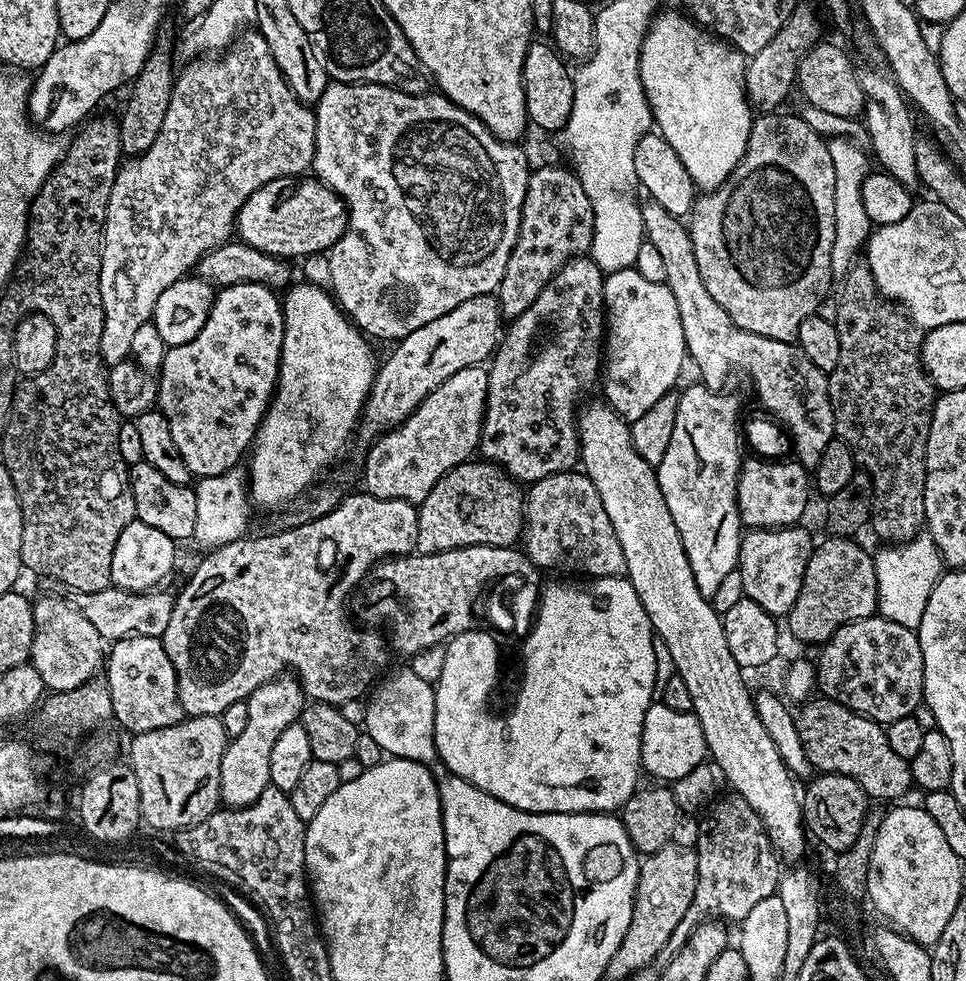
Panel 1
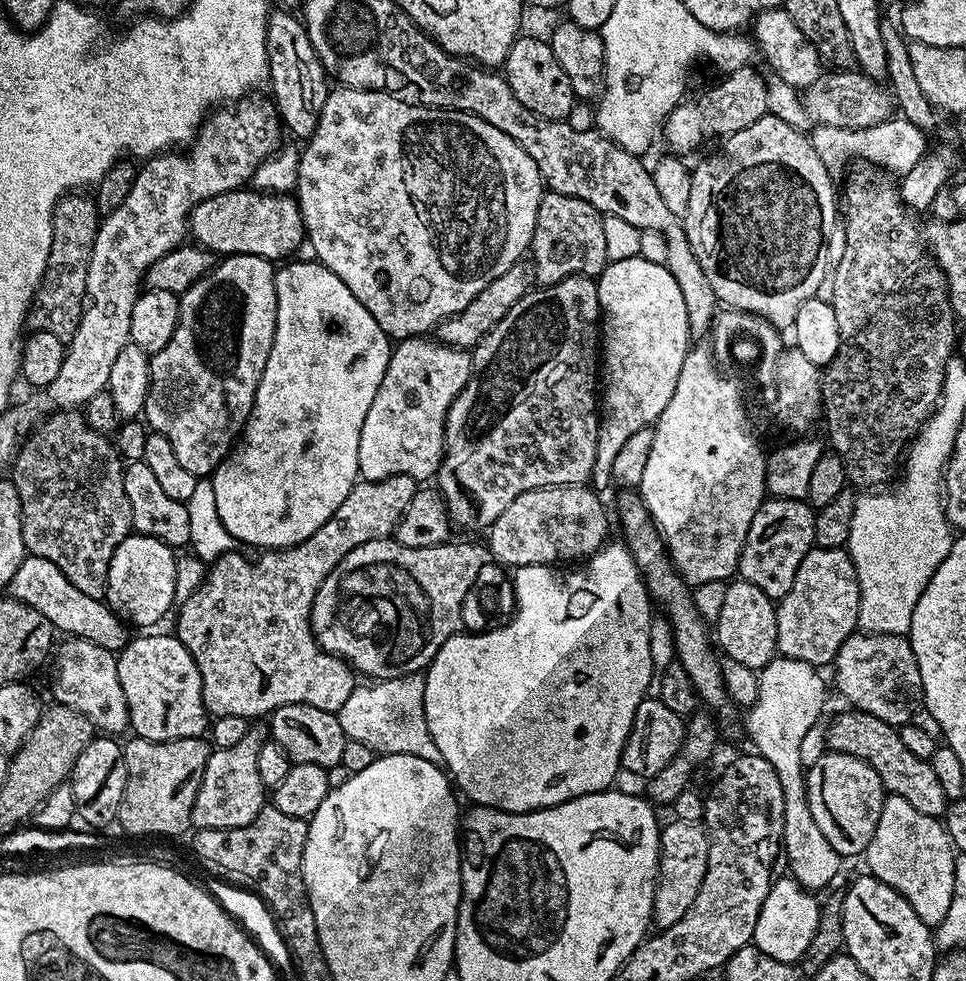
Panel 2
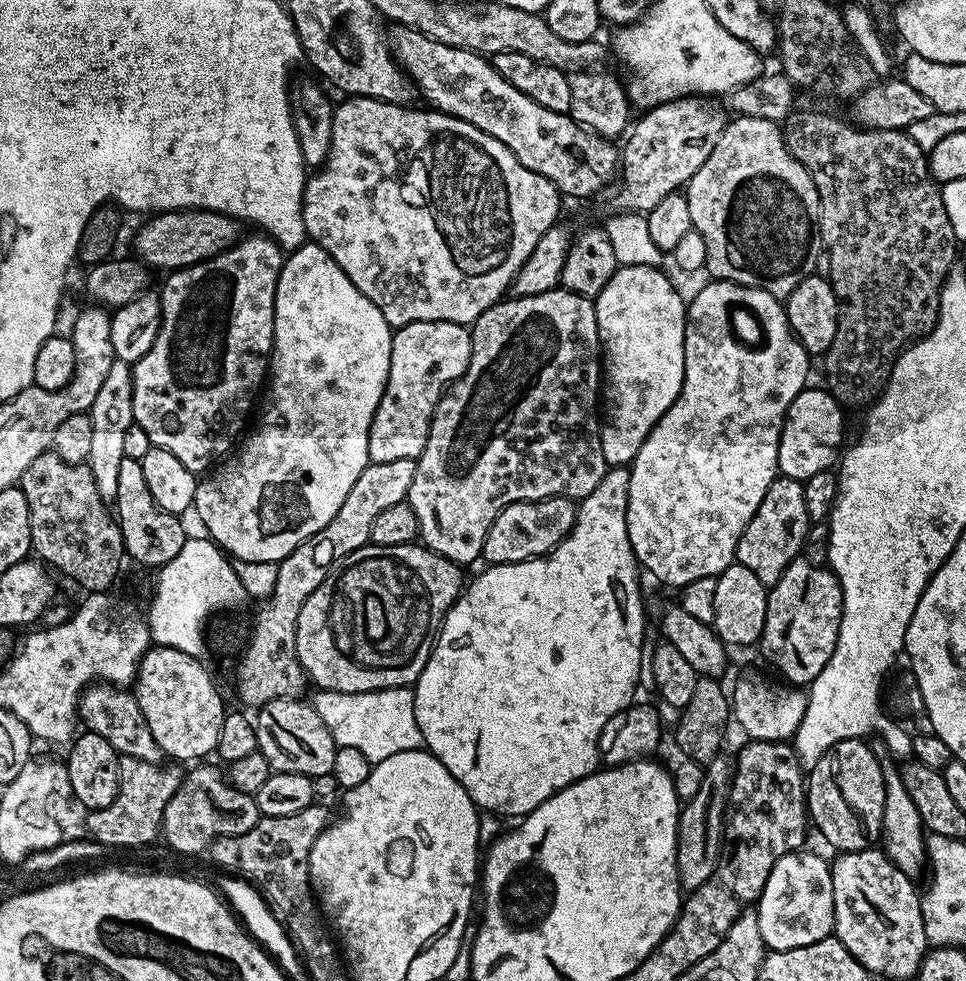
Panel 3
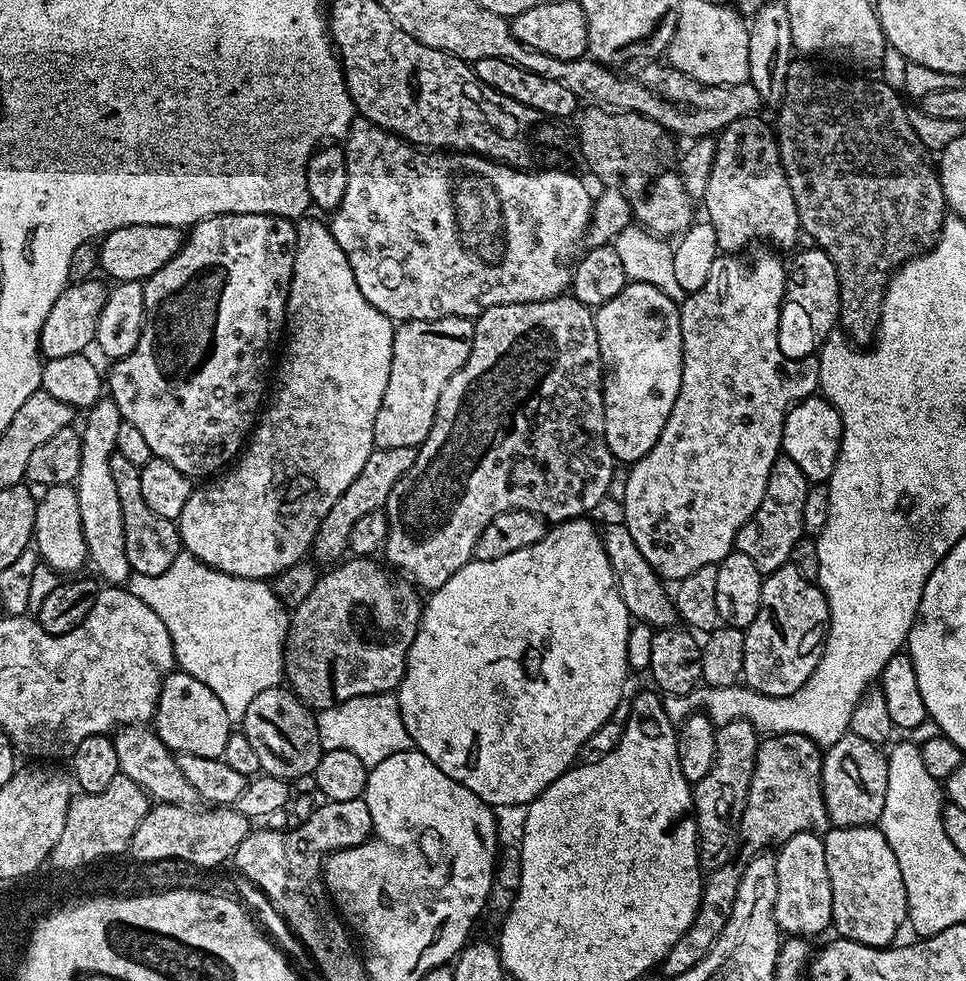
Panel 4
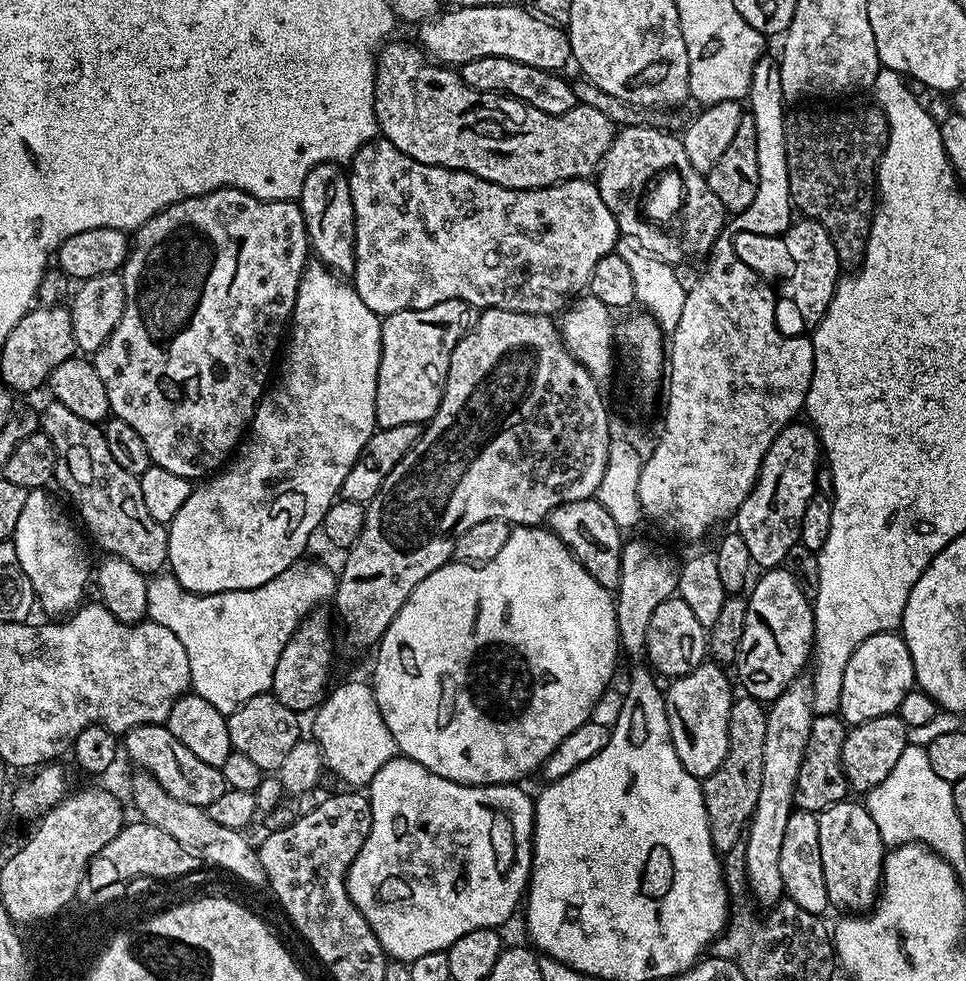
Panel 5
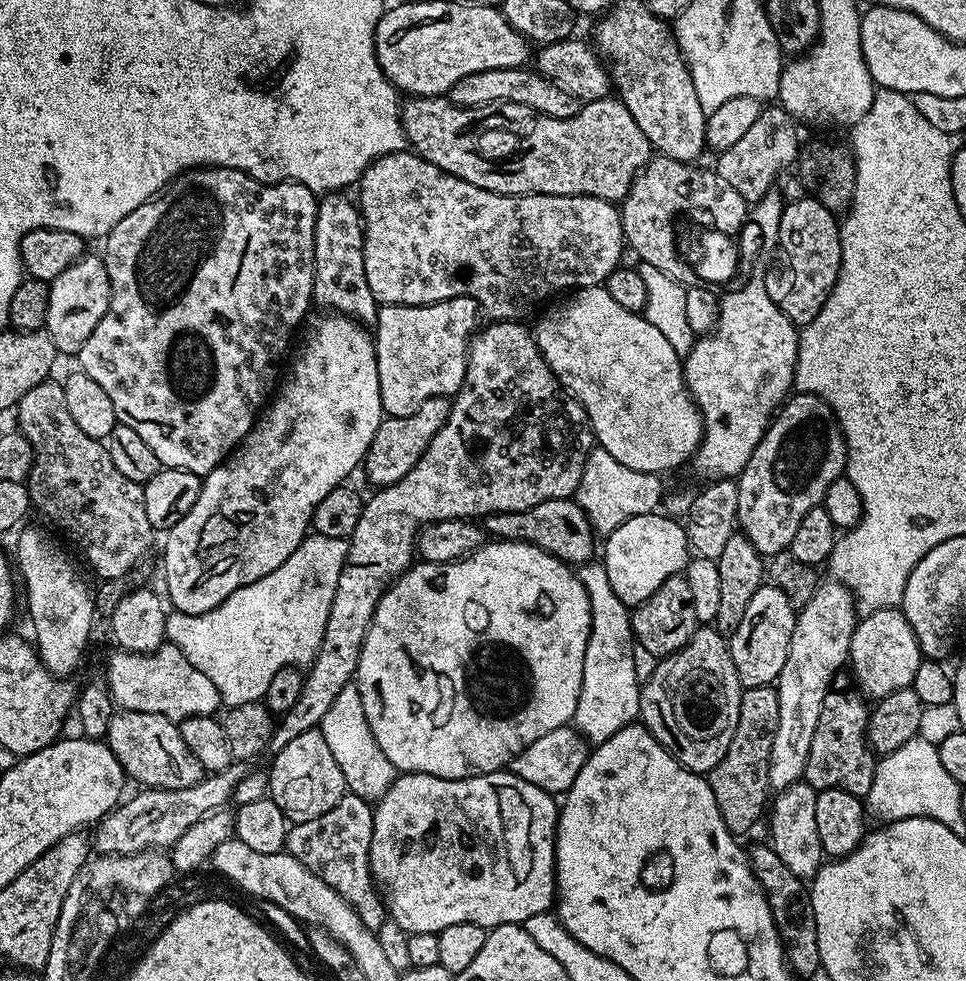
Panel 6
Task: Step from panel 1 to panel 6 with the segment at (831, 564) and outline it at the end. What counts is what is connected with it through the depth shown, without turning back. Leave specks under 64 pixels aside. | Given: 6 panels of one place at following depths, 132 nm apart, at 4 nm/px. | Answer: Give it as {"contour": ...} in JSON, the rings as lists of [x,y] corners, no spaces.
{"contour":[[[771,582],[761,584],[754,598],[750,598],[746,614],[742,614],[742,622],[738,622],[738,630],[730,636],[732,661],[741,689],[775,685],[790,650],[790,638],[794,634],[797,615],[790,598]]]}

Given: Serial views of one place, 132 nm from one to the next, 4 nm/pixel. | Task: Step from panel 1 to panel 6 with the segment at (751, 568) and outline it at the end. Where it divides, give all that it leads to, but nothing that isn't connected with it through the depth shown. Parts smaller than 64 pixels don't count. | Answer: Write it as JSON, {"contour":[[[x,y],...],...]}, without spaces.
{"contour":[[[805,392],[789,395],[773,416],[771,424],[764,432],[762,442],[758,442],[754,454],[750,454],[750,462],[746,462],[736,480],[738,488],[736,523],[739,531],[758,549],[761,557],[771,558],[780,551],[791,549],[794,533],[802,523],[802,518],[806,518],[806,514],[810,514],[812,508],[823,505],[826,490],[835,479],[845,475],[847,467],[848,451],[844,435],[828,403],[814,394]]]}

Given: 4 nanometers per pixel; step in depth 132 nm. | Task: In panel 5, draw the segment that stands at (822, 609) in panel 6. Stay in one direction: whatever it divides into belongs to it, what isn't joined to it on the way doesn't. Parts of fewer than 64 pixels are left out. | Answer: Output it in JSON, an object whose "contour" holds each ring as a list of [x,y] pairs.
{"contour":[[[803,679],[793,680],[777,700],[771,701],[767,709],[766,746],[762,753],[762,790],[758,790],[758,806],[748,821],[746,835],[747,891],[757,905],[775,906],[784,896],[782,882],[782,837],[786,834],[786,822],[790,822],[794,811],[794,786],[798,782],[798,770],[806,750],[812,725],[812,689]]]}

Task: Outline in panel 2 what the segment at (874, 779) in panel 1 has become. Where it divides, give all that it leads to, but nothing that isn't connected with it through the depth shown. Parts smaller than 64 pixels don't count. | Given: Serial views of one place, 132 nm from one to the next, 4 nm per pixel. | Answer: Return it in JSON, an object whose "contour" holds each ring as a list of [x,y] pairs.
{"contour":[[[853,708],[847,711],[836,717],[831,726],[827,727],[827,747],[833,752],[862,758],[867,764],[874,766],[885,791],[906,798],[906,802],[910,802],[910,806],[914,806],[918,814],[943,817],[950,801],[946,790],[942,790],[942,785],[934,774],[931,761],[917,758],[910,753],[903,745],[899,731],[893,725]]]}

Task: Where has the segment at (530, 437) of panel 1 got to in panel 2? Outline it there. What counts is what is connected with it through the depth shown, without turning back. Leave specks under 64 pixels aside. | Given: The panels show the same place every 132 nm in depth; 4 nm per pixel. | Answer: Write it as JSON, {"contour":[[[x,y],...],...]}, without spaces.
{"contour":[[[567,276],[562,282],[537,287],[529,290],[524,299],[514,302],[510,306],[506,318],[490,330],[471,349],[472,373],[464,389],[454,398],[450,410],[446,414],[444,423],[444,457],[440,468],[434,477],[438,491],[444,497],[444,504],[448,508],[448,519],[460,528],[481,528],[487,530],[492,523],[518,498],[518,494],[526,494],[526,490],[539,488],[553,488],[554,486],[570,486],[571,484],[588,484],[596,471],[596,451],[600,437],[600,412],[598,411],[598,341],[602,336],[602,313],[598,302],[596,280],[590,276]]]}

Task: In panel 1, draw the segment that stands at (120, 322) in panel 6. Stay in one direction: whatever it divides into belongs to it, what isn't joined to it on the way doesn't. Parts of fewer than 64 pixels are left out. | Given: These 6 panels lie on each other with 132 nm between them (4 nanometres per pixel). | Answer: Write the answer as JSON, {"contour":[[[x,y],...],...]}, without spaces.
{"contour":[[[235,284],[229,288],[219,289],[212,301],[212,309],[198,334],[190,342],[177,348],[168,348],[164,354],[164,361],[158,373],[158,411],[164,415],[166,422],[170,422],[170,434],[178,446],[178,454],[182,454],[182,462],[186,462],[193,477],[213,476],[223,474],[230,468],[235,468],[241,462],[240,455],[249,451],[250,445],[256,438],[256,430],[260,427],[260,420],[272,402],[272,393],[276,391],[276,375],[280,369],[280,351],[284,337],[284,306],[281,297],[273,289],[261,284]]]}

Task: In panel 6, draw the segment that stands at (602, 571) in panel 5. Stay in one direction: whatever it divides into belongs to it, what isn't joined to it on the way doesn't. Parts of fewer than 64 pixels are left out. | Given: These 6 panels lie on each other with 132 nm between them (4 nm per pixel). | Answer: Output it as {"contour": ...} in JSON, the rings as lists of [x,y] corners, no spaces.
{"contour":[[[572,498],[547,500],[521,512],[496,512],[493,516],[483,517],[482,527],[489,537],[512,540],[516,544],[532,544],[569,566],[589,563],[593,559],[592,551],[598,548],[598,540],[587,514]]]}

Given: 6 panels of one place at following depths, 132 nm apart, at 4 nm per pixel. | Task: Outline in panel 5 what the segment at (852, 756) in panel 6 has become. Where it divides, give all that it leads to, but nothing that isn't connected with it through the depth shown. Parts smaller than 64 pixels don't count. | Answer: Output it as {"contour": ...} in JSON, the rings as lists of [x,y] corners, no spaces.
{"contour":[[[813,715],[798,782],[794,786],[794,804],[799,811],[819,814],[830,805],[849,799],[848,779],[842,766],[842,746],[847,736],[848,728],[839,715]]]}

